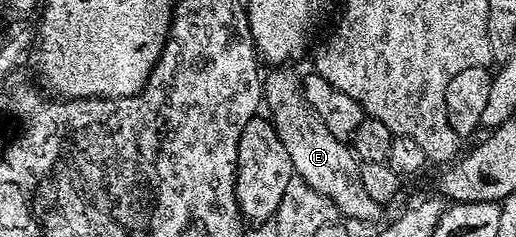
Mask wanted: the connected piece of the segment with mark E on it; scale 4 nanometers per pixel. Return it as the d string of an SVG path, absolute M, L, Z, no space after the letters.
M292 67L269 68L262 77L262 101L266 109L268 105L267 112L270 114L272 126L278 131L278 139L282 139L286 151L290 154L290 163L295 176L302 178L310 187L314 187L318 195L326 195L326 199L334 202L345 218L353 217L356 221L372 221L379 213L382 213L381 205L372 198L370 191L366 191L362 183L360 161L356 154L345 142L339 141L333 135L328 124L318 116L312 104L304 98L301 74L296 74Z

